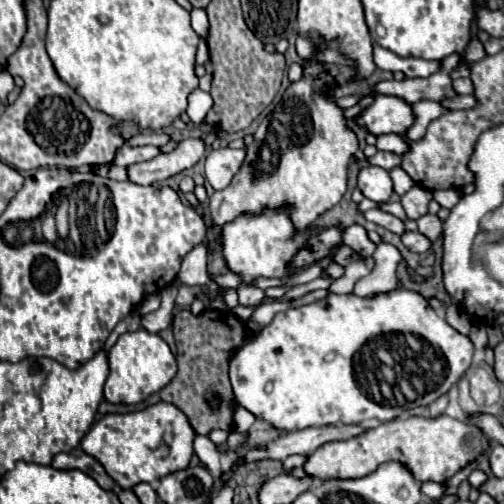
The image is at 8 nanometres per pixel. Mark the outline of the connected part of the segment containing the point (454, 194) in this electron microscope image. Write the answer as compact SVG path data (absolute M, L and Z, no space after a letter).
M436 190L432 192L433 199L442 206L442 208L452 208L458 200L460 200L460 192L458 190Z

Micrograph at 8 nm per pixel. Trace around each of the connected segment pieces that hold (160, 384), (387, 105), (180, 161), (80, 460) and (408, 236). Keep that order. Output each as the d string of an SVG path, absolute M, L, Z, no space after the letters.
M144 328L136 332L126 332L118 338L108 354L110 376L104 386L104 398L112 404L138 404L150 394L164 388L176 374L176 358L170 346L158 336Z
M376 96L376 100L360 112L356 124L374 136L402 134L414 122L412 108L394 96Z
M188 138L180 142L172 152L158 154L156 158L140 164L128 166L128 178L134 184L154 184L158 180L166 180L186 168L192 168L206 154L206 144L202 138Z
M76 448L74 452L68 454L56 454L52 460L52 468L56 470L82 470L84 474L92 476L104 490L114 488L114 480L104 472L102 464L88 456L82 448Z
M406 230L400 238L402 238L404 246L408 250L412 250L412 252L428 252L430 246L432 246L432 242L424 234L420 234L420 232L408 232Z

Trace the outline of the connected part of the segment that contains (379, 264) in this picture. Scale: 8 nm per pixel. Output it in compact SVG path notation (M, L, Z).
M382 241L376 245L373 259L375 265L372 272L368 276L360 278L354 286L354 294L358 294L358 296L372 296L372 294L380 294L380 292L390 292L398 286L396 269L402 259L399 250Z

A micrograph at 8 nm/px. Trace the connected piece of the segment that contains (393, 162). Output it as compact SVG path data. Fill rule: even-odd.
M377 151L376 160L374 160L374 156L370 157L371 165L379 166L387 171L400 166L402 162L402 158L400 156L394 154L394 158L392 158L392 156L388 156L388 152L386 152L386 154L380 154L380 152L384 151ZM380 156L382 156L382 160L380 160Z

